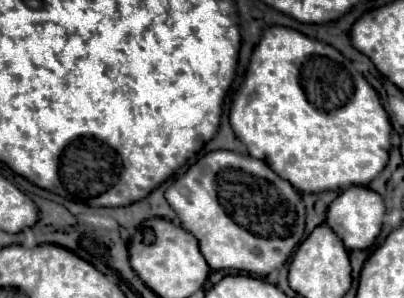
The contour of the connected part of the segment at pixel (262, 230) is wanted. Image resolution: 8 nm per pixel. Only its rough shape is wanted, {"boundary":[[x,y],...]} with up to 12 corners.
{"boundary":[[208,152],[168,186],[212,272],[266,278],[304,240],[300,192]]}

